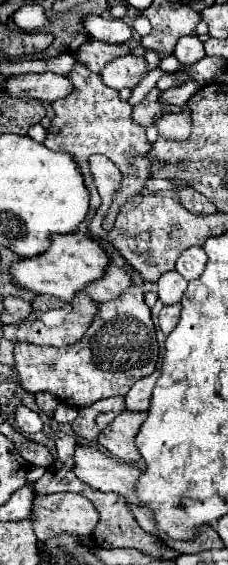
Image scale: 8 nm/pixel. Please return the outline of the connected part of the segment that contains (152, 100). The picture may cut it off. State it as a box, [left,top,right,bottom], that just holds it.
[132,87,160,127]

